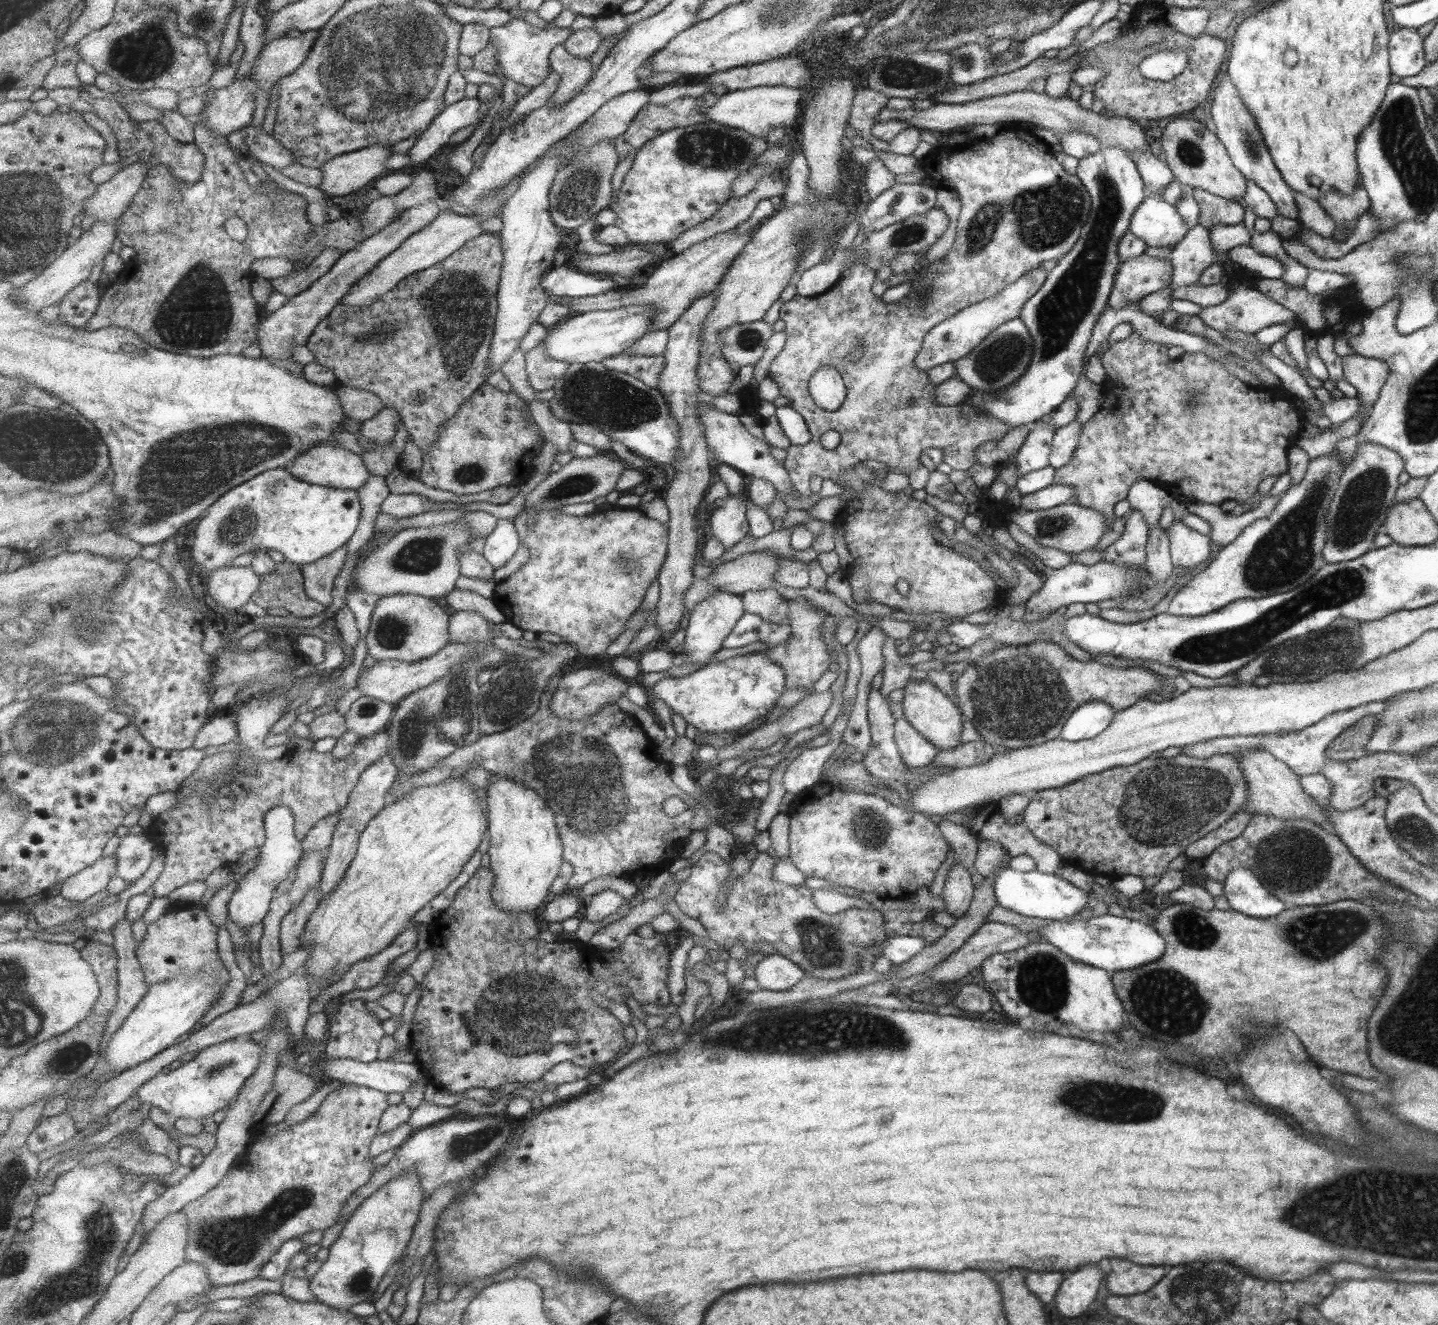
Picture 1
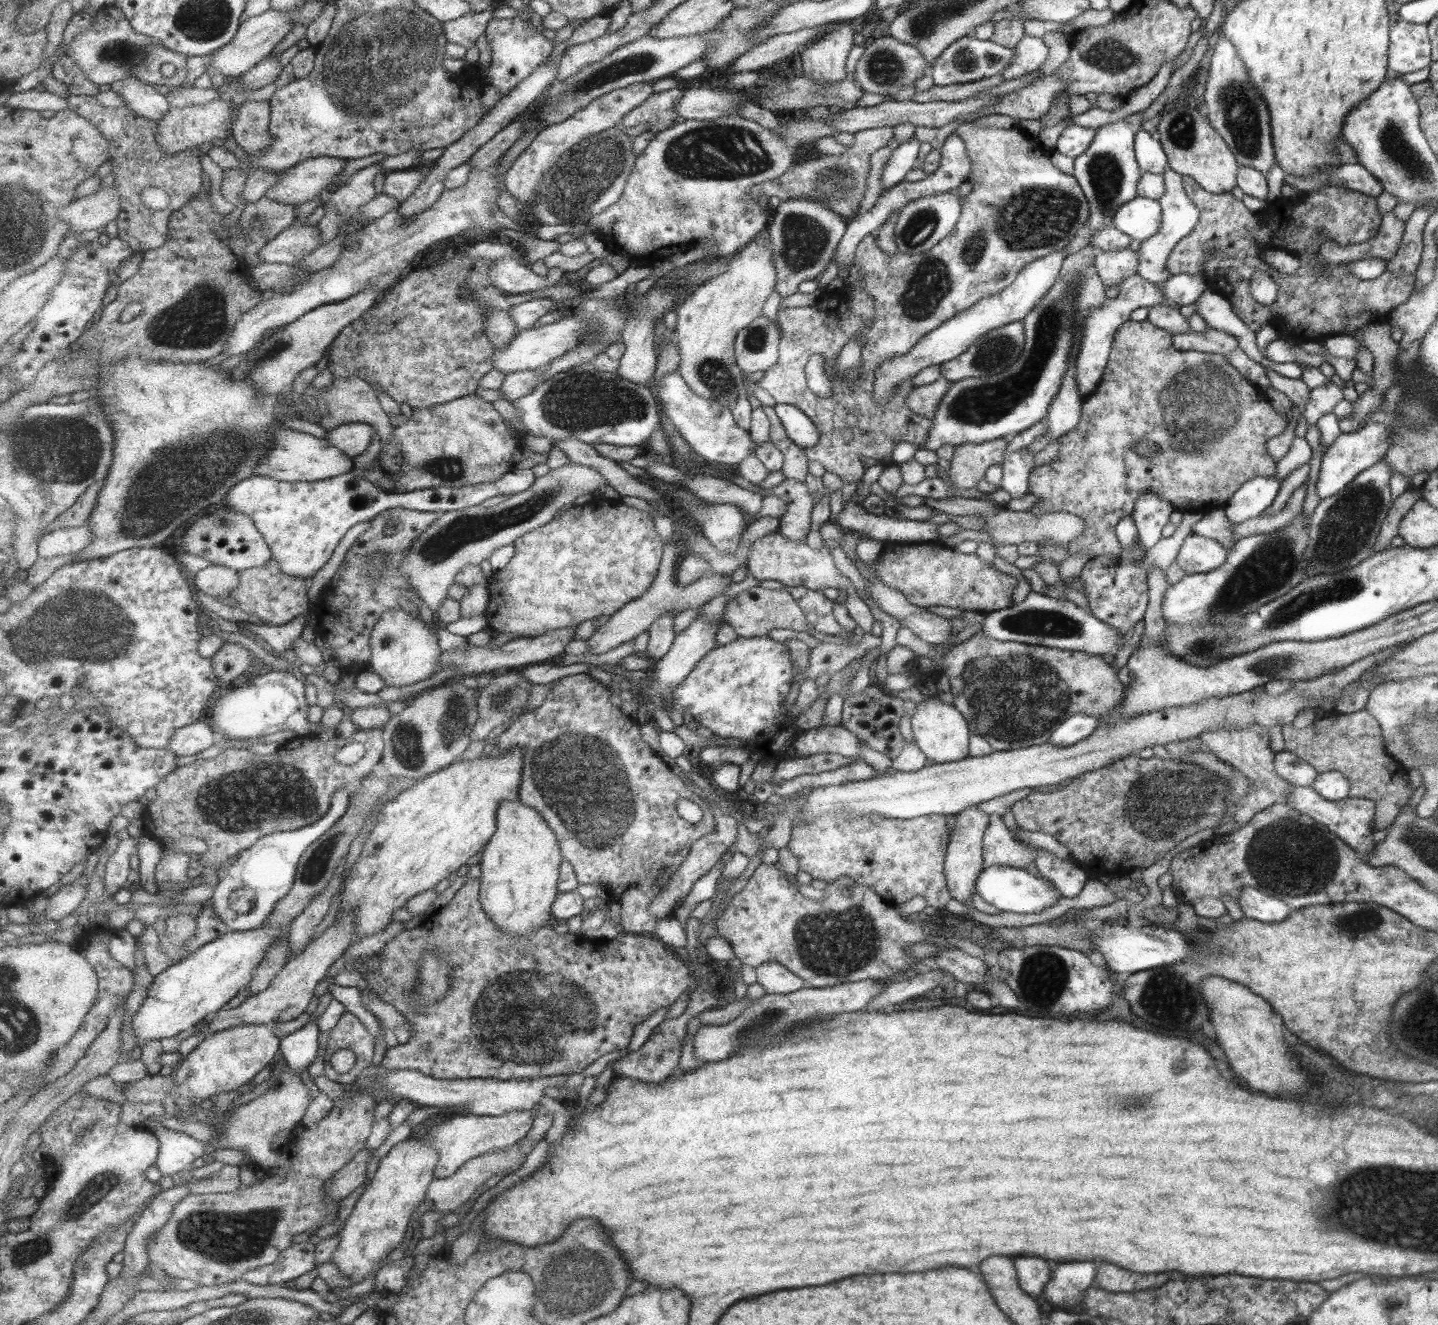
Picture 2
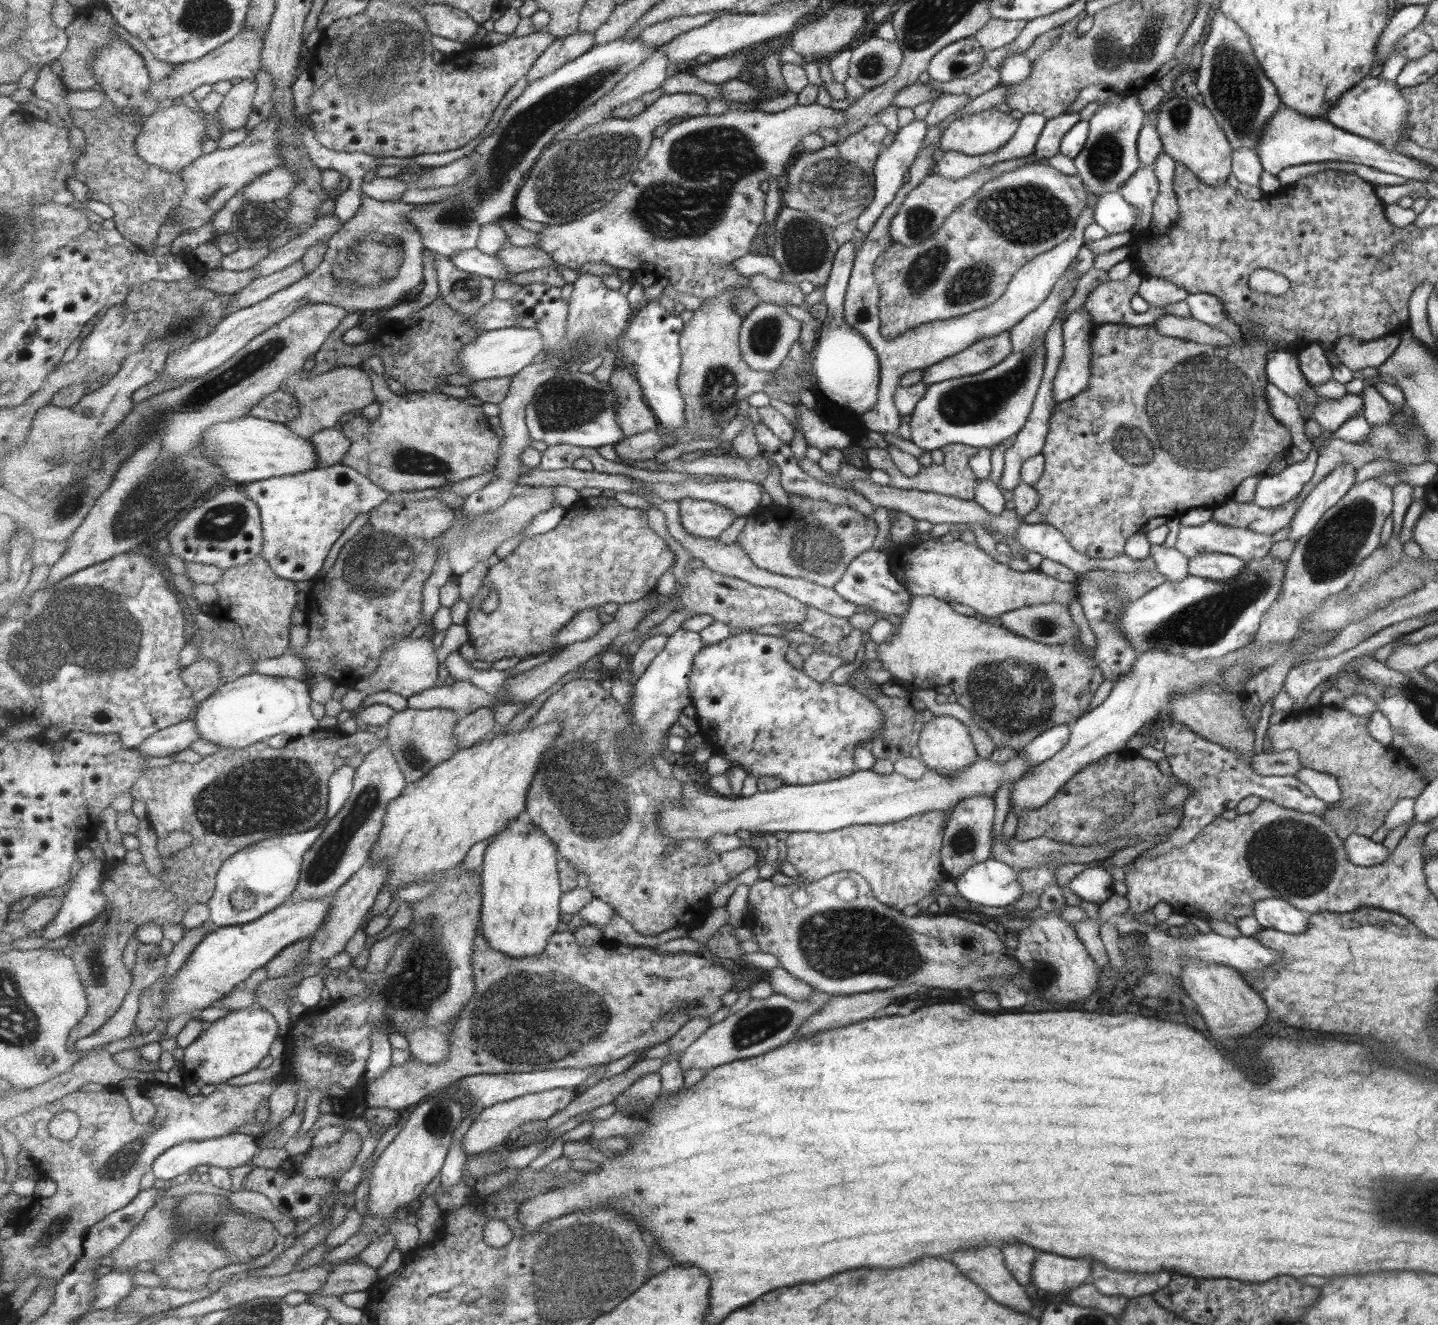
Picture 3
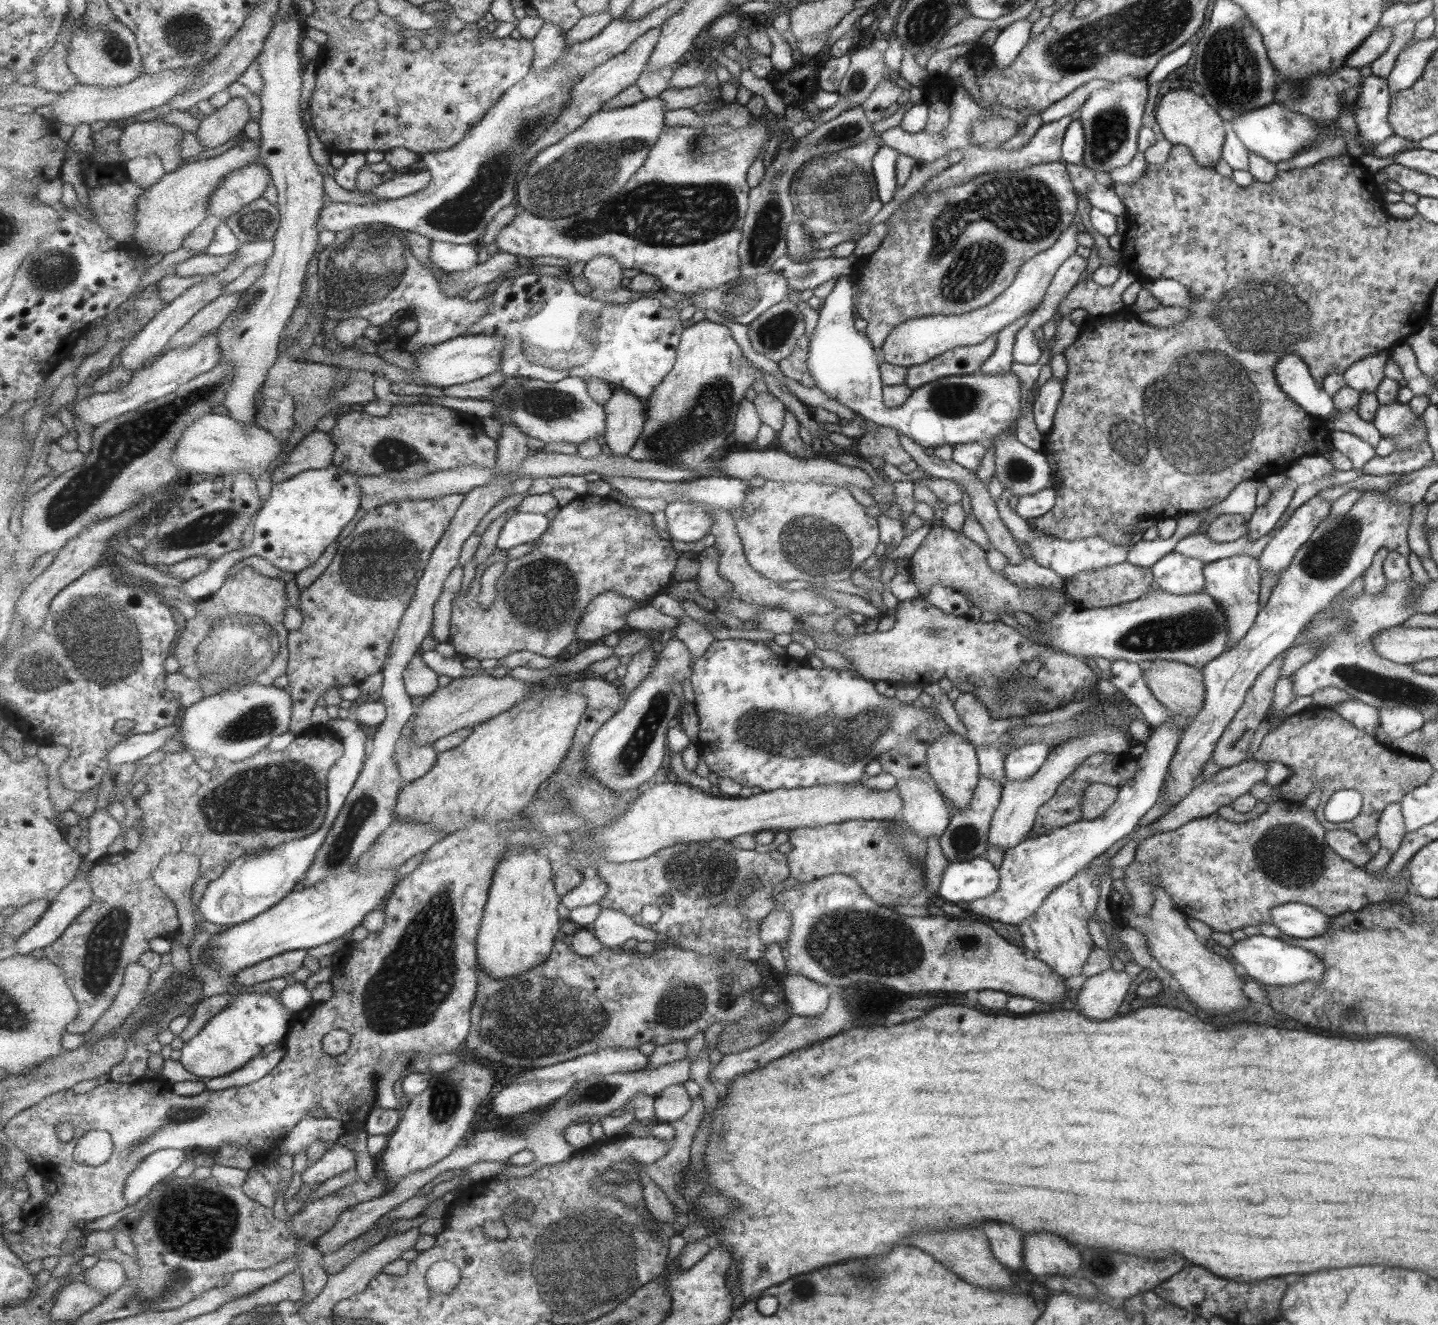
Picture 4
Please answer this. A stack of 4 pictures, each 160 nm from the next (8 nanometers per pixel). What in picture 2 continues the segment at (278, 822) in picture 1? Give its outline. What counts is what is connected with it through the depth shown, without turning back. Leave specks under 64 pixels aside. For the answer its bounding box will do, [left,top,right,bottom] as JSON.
[209,786,351,932]

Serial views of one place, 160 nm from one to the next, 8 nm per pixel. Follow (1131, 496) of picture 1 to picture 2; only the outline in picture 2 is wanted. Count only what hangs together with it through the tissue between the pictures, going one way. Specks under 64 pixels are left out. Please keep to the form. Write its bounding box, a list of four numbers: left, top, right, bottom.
[1130,492,1174,550]

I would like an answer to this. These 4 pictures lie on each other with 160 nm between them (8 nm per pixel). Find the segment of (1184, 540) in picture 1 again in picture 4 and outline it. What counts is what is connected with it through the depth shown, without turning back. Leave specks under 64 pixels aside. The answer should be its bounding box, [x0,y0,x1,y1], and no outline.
[1202,555,1259,648]

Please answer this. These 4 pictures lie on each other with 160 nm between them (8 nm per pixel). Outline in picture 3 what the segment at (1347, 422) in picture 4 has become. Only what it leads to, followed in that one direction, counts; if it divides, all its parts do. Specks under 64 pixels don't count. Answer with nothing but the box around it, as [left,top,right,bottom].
[1311,393,1363,434]

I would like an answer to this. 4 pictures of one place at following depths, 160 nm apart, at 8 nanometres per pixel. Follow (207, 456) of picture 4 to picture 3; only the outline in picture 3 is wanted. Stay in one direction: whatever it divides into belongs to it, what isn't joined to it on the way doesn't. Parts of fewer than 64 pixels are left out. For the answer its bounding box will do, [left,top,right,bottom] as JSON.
[201,416,319,485]

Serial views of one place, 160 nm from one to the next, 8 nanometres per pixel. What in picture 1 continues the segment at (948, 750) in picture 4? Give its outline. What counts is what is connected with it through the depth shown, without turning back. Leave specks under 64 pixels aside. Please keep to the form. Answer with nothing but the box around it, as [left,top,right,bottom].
[901,680,963,752]

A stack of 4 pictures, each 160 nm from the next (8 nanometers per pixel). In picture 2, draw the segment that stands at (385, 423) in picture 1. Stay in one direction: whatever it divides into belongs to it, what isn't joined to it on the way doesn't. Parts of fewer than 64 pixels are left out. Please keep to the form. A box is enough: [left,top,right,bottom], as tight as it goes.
[327,423,375,456]

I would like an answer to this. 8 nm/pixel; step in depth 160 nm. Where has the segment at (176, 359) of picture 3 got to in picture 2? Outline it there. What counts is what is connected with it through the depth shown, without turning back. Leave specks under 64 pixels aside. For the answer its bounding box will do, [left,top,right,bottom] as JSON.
[224,160,591,356]

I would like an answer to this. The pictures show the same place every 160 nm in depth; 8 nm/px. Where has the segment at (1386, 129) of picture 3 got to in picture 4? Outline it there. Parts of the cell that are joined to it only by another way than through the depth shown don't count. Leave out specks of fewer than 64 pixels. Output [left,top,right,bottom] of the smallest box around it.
[1273,67,1362,122]

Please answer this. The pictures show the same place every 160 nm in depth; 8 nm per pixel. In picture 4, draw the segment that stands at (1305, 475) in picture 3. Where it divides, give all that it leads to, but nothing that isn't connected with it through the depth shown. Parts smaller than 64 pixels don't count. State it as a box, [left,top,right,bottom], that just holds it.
[1245,480,1295,540]

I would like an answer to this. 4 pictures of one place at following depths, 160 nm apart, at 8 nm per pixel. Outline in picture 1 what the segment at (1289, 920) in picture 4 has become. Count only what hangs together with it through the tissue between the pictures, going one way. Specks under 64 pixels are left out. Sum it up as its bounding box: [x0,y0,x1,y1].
[1222,867,1286,919]

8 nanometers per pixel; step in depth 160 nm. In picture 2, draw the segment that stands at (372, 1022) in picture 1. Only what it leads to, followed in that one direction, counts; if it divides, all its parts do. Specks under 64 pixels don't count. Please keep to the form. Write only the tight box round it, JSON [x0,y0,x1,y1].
[323,1010,376,1087]

